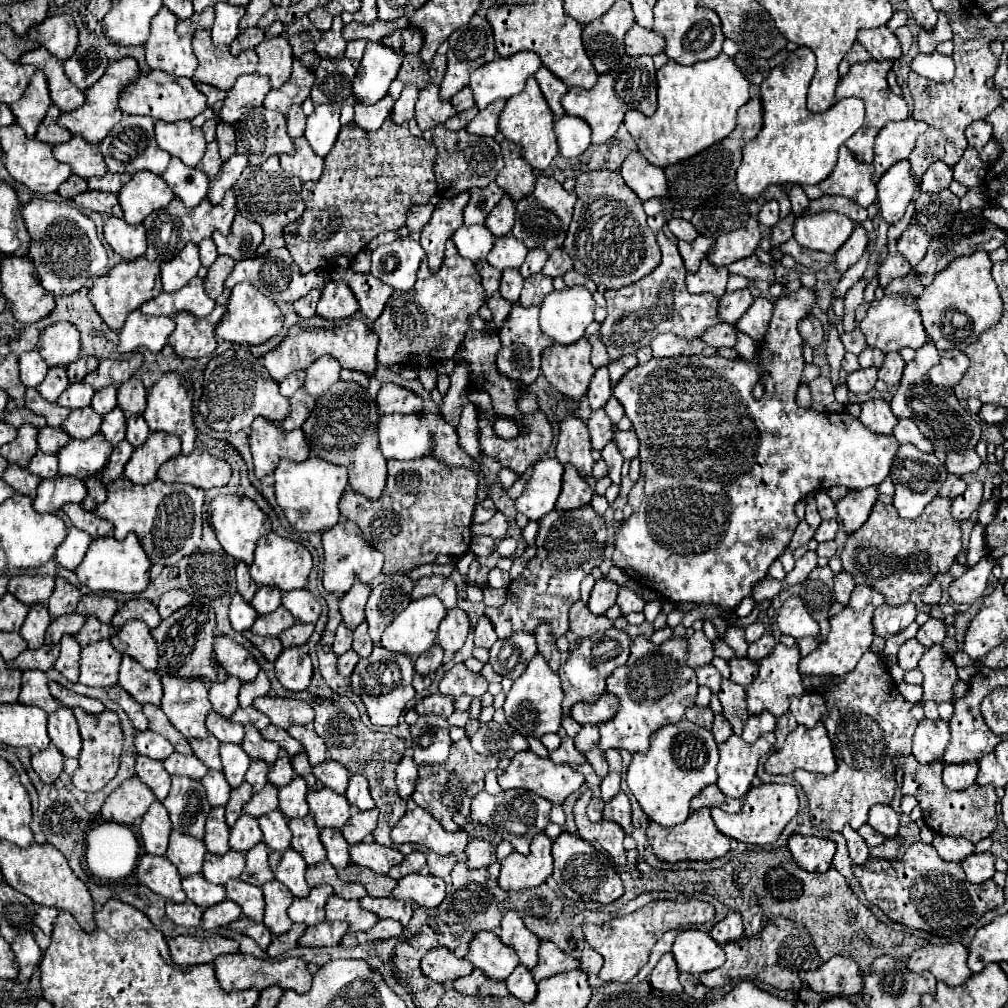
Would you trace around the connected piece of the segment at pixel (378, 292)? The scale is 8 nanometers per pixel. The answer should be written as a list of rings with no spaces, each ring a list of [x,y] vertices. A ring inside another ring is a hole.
[[[338,269],[332,273],[332,277],[326,275],[320,289],[332,279],[344,281],[352,289],[352,293],[356,295],[356,299],[360,303],[360,311],[368,317],[368,321],[376,321],[380,317],[388,297],[392,295],[392,289],[386,283],[374,279],[370,273],[362,275],[362,273],[354,273],[352,269]]]

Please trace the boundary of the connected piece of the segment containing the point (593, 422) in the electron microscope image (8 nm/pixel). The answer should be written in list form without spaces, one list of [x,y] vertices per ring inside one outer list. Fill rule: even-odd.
[[[596,409],[596,411],[592,411],[592,415],[590,415],[586,425],[588,425],[588,431],[590,431],[592,447],[600,451],[612,439],[612,433],[614,433],[612,421],[604,413],[604,409]]]

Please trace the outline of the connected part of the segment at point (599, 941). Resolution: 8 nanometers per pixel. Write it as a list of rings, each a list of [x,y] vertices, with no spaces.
[[[690,899],[686,903],[652,901],[630,915],[616,917],[616,919],[608,921],[604,927],[582,925],[582,929],[584,929],[586,941],[590,943],[590,947],[604,957],[604,965],[602,965],[598,977],[602,981],[626,983],[646,965],[650,949],[668,929],[680,929],[680,927],[692,925],[692,923],[706,923],[710,919],[714,919],[714,907],[710,903],[704,903],[704,901],[694,901],[694,899]]]

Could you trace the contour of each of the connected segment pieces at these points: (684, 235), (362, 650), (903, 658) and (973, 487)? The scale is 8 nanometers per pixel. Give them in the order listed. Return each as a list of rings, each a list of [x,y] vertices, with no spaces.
[[[670,219],[668,227],[670,227],[670,231],[674,233],[674,237],[676,237],[678,241],[688,241],[688,243],[692,243],[692,241],[698,237],[698,233],[694,231],[694,225],[692,225],[690,221]]]
[[[366,621],[360,623],[354,631],[354,643],[352,643],[352,649],[360,655],[360,657],[366,657],[370,655],[372,651],[372,639],[368,635],[368,627],[366,627]]]
[[[908,639],[898,651],[898,665],[904,671],[912,671],[912,669],[918,667],[918,661],[920,661],[922,653],[924,653],[924,647],[916,639]]]
[[[970,481],[966,491],[952,501],[952,515],[956,521],[970,519],[982,503],[982,481]]]

